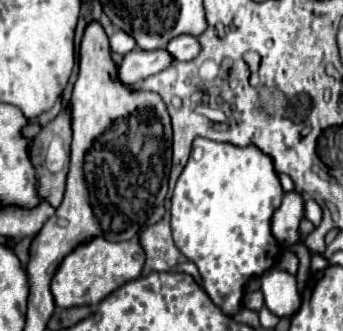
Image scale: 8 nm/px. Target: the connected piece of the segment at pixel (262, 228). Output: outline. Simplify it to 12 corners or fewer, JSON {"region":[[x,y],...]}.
{"region":[[194,139],[175,245],[225,315],[281,247],[283,189],[253,145]]}

